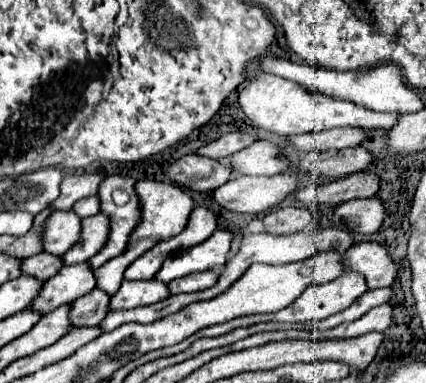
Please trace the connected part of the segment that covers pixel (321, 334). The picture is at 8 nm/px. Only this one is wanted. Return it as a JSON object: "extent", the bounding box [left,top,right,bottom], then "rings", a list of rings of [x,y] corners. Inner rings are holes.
{"extent":[298,303,392,339],"rings":[[[388,303],[378,305],[374,309],[370,309],[364,317],[352,321],[352,323],[342,323],[336,329],[328,329],[328,331],[312,331],[308,335],[298,335],[298,339],[352,339],[352,337],[360,337],[372,331],[384,331],[390,325],[392,319],[392,307]]]}

